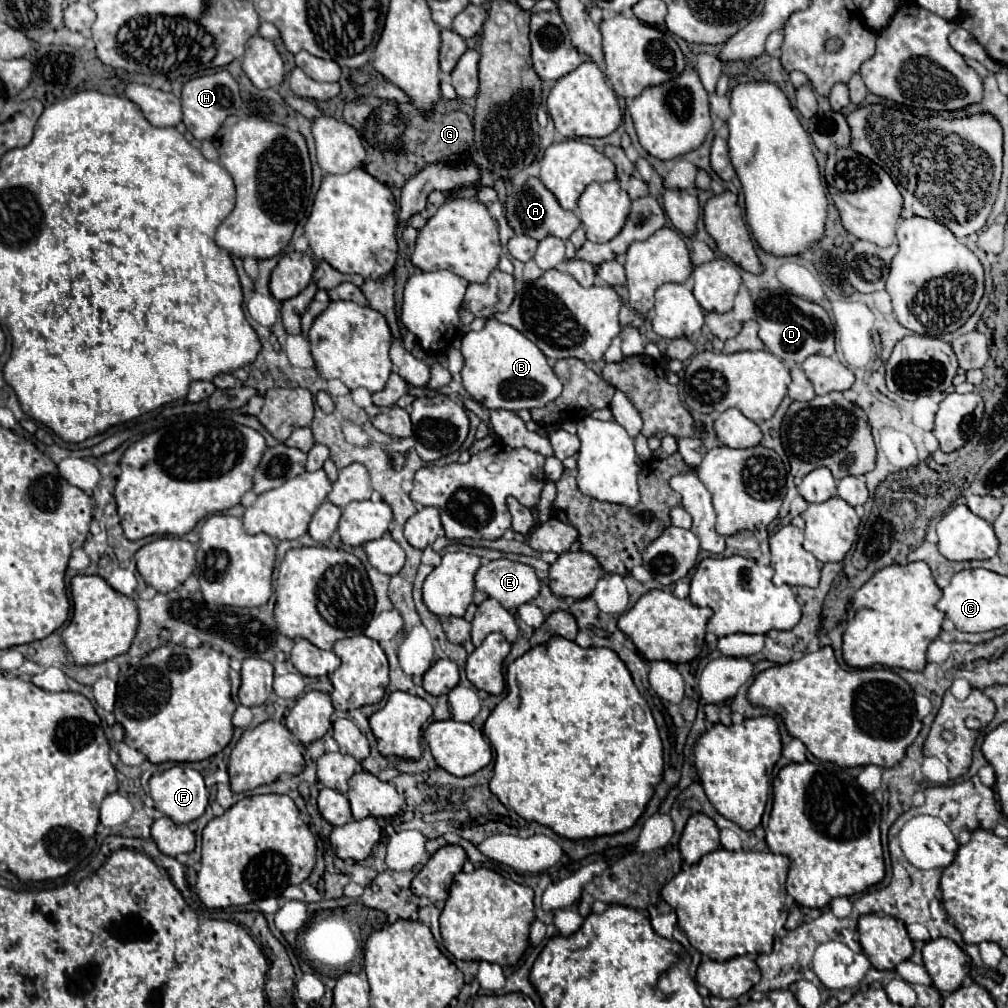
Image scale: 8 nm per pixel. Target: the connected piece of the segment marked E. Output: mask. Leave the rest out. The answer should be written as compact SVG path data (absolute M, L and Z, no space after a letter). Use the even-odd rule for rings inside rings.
M507 558L485 562L475 574L477 590L495 598L503 608L517 610L539 594L539 578L535 568Z

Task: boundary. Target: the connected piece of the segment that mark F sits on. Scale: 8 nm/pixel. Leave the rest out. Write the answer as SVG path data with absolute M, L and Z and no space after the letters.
M173 766L165 772L153 774L149 790L155 808L179 824L197 820L209 804L204 778L193 768Z

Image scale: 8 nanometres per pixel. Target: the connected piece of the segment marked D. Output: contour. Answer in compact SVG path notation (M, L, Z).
M763 290L755 302L755 320L759 324L759 338L767 346L767 350L781 360L795 360L803 362L811 354L833 356L835 354L835 338L833 338L833 324L827 312L815 304L801 300L783 290Z

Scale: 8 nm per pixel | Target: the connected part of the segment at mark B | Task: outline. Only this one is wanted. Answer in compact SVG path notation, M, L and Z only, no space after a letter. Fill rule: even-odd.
M489 318L483 330L463 336L461 354L465 360L461 370L463 386L473 400L489 410L503 408L517 412L521 408L541 408L561 394L561 382L547 364L545 354L519 330L495 318Z

